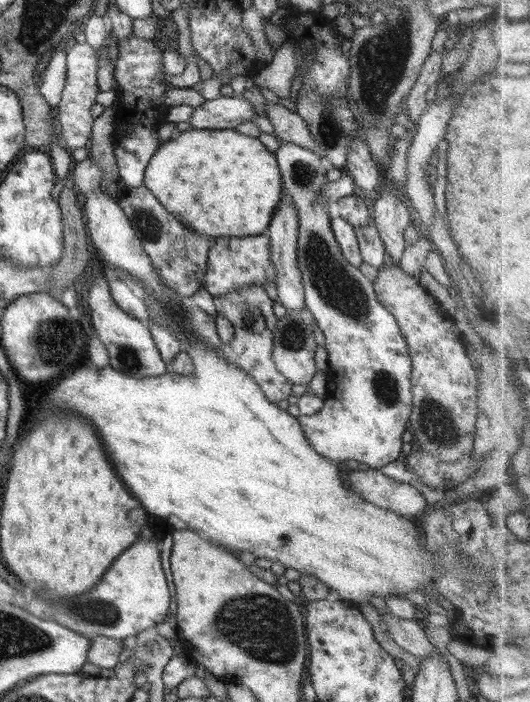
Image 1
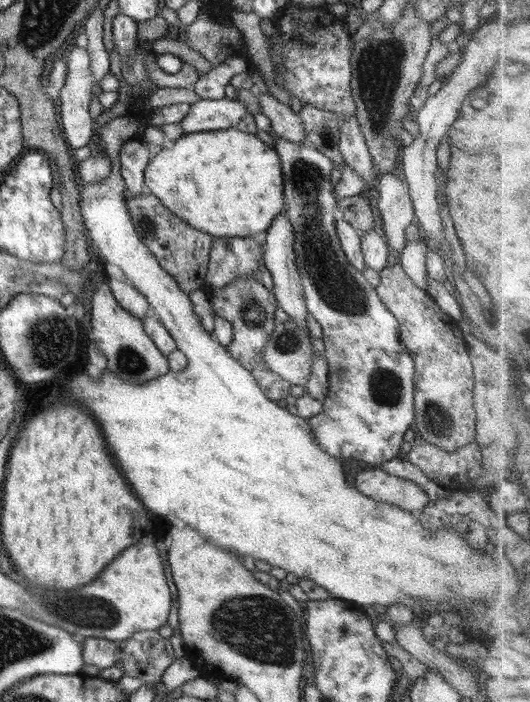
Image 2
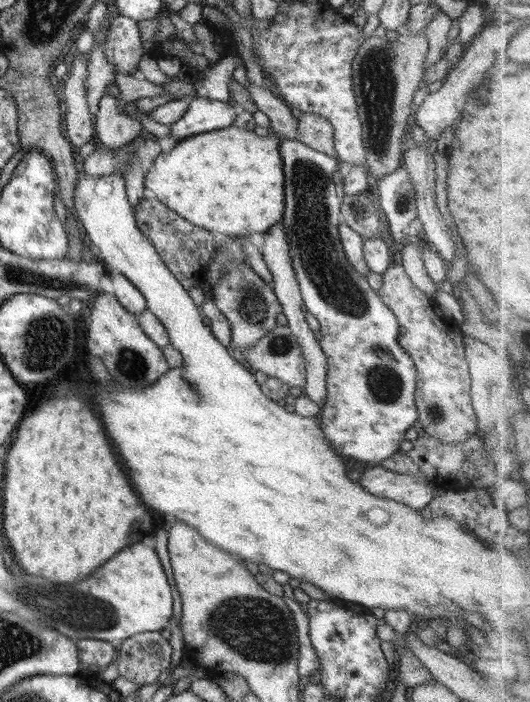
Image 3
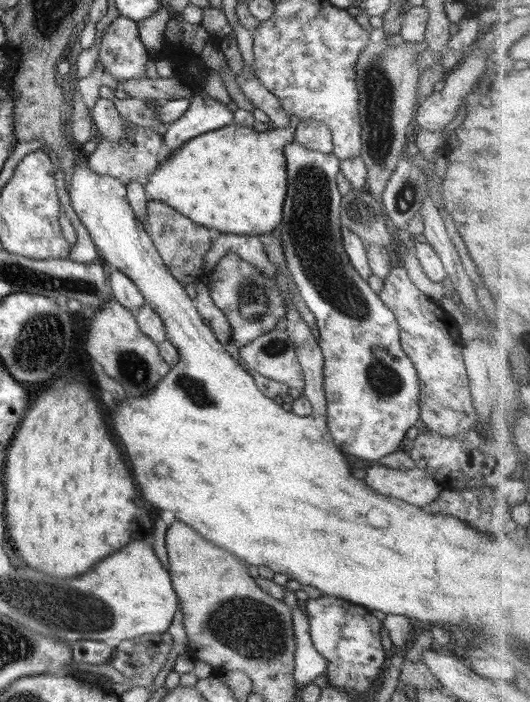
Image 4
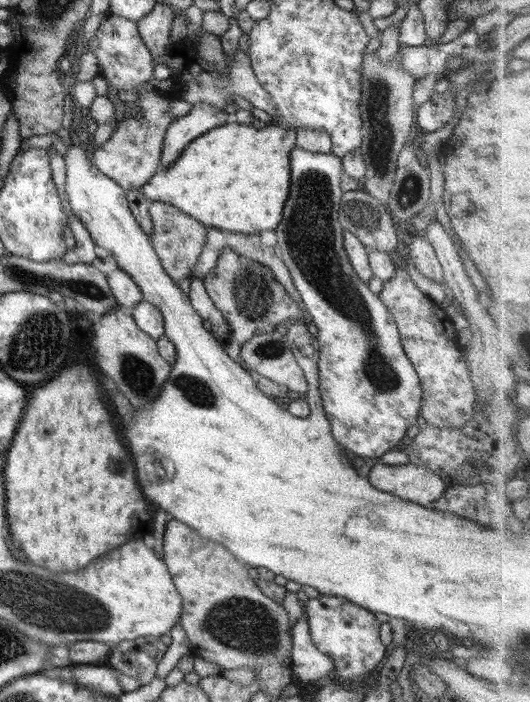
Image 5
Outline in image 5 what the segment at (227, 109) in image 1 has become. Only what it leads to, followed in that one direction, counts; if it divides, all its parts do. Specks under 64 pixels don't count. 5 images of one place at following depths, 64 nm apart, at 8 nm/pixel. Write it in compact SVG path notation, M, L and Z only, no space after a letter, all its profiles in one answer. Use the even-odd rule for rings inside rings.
M204 102L192 106L187 116L178 117L170 124L164 136L160 169L168 170L196 138L214 128L224 126L226 117L224 110L214 109L214 106Z

